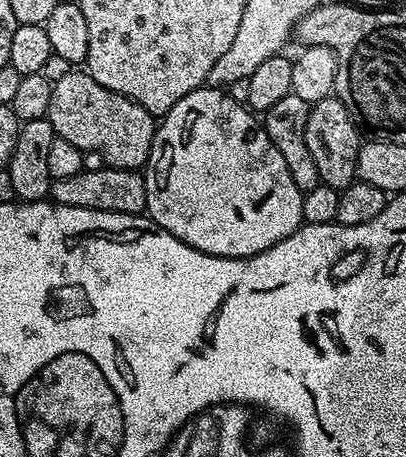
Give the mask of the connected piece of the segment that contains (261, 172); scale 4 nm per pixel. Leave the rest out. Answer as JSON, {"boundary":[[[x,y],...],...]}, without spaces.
{"boundary":[[[219,87],[194,89],[189,95],[185,95],[185,99],[178,101],[168,113],[163,114],[155,130],[155,138],[151,144],[149,159],[143,173],[143,182],[147,192],[146,216],[150,217],[152,221],[156,221],[165,231],[169,231],[169,235],[177,235],[177,239],[181,239],[181,243],[189,243],[189,247],[193,247],[197,251],[205,251],[209,255],[252,257],[281,243],[281,239],[293,235],[293,231],[297,231],[299,226],[304,224],[301,211],[304,190],[299,189],[297,183],[293,183],[293,175],[289,175],[289,167],[285,167],[285,159],[281,159],[281,151],[277,151],[277,147],[273,147],[269,135],[262,127],[260,118],[246,104],[235,102],[227,91]]]}

